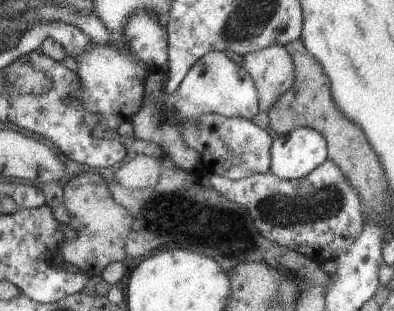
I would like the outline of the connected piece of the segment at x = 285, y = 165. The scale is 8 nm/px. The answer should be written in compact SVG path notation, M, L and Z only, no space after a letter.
M296 128L286 136L273 136L269 147L269 171L277 178L295 180L317 168L328 156L325 138L317 131Z

